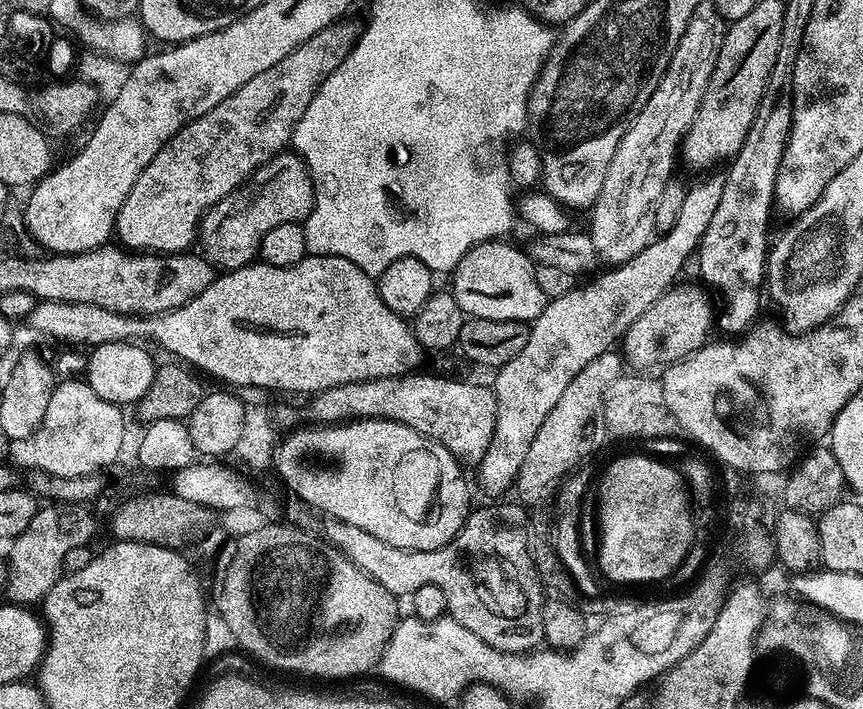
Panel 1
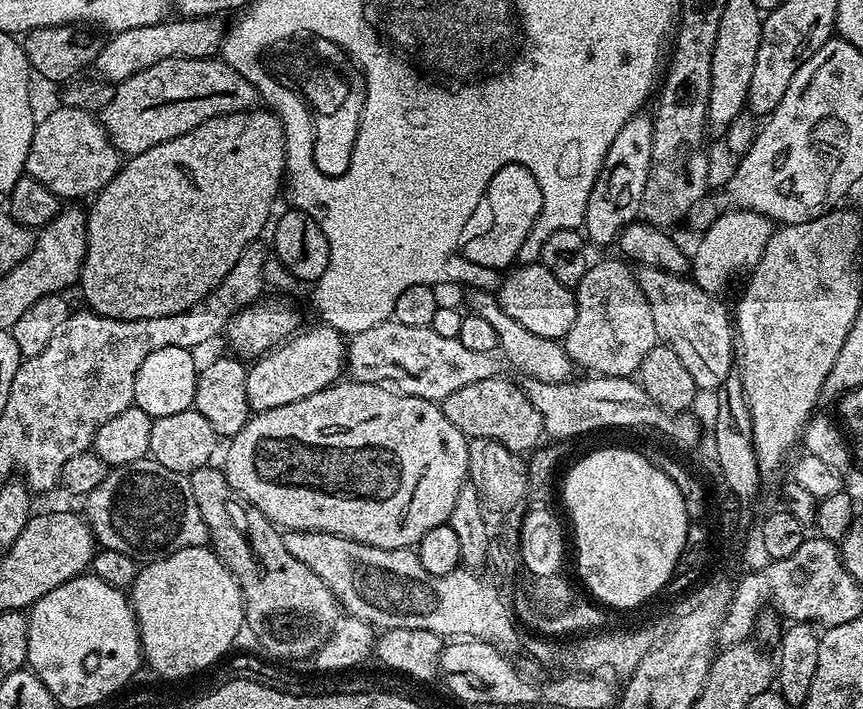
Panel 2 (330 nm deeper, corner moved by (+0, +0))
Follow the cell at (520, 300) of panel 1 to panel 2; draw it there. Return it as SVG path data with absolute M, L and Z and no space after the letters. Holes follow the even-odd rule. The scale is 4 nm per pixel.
M523 264L513 267L499 283L498 299L500 308L514 318L530 334L538 334L538 338L563 341L567 336L570 326L574 326L576 317L576 293L571 288L562 286L550 270L546 270L543 264ZM516 268L516 269L515 269ZM513 271L513 272L512 272ZM512 272L512 273L510 273Z

